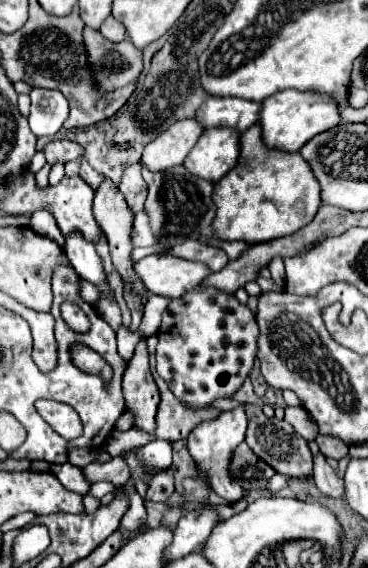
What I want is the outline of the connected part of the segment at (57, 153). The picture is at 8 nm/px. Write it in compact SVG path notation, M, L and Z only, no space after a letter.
M53 140L43 148L43 152L49 164L57 164L57 162L65 164L65 162L83 158L83 148L71 140Z

